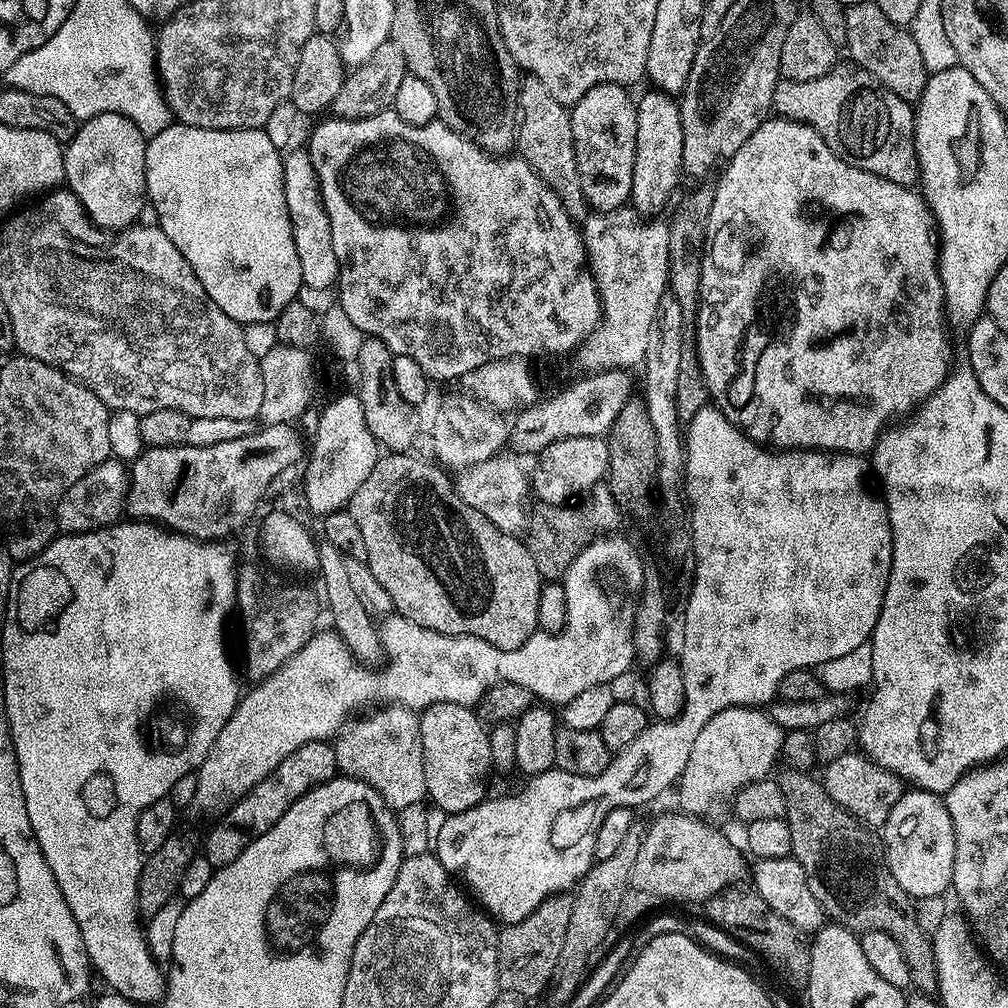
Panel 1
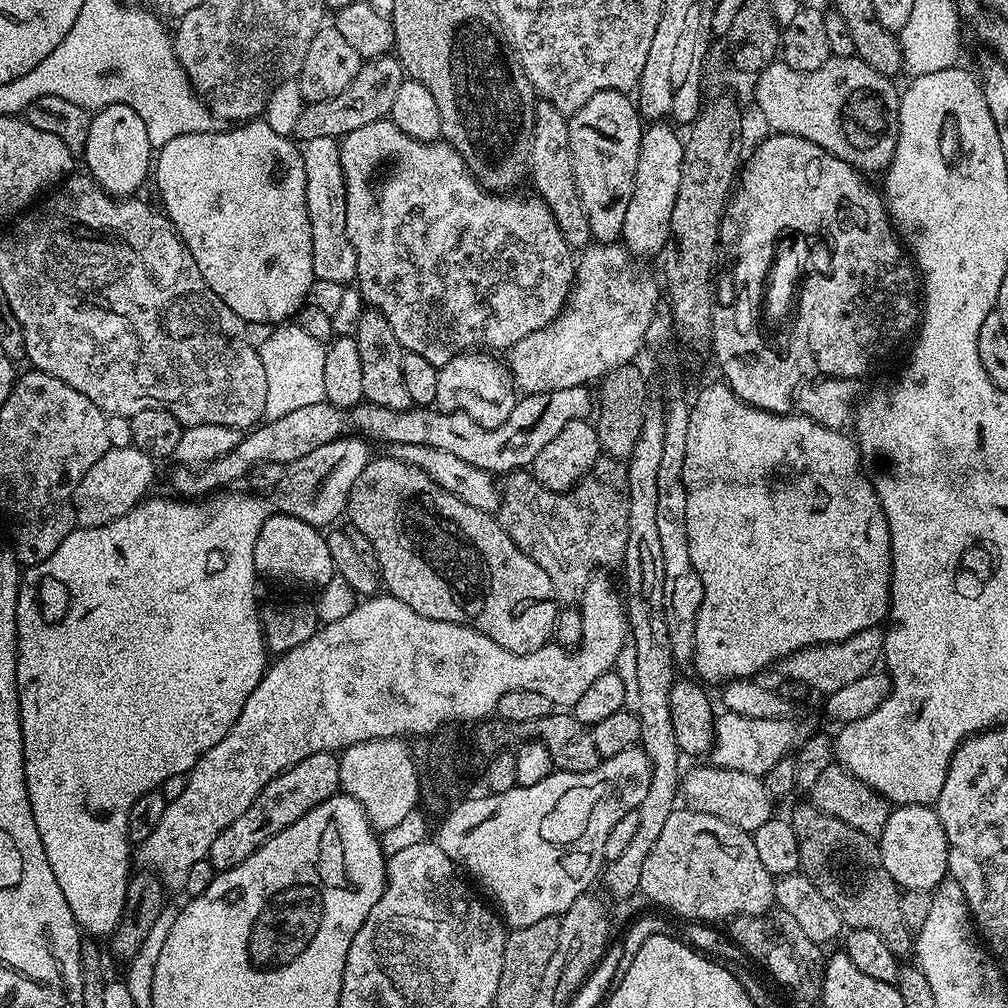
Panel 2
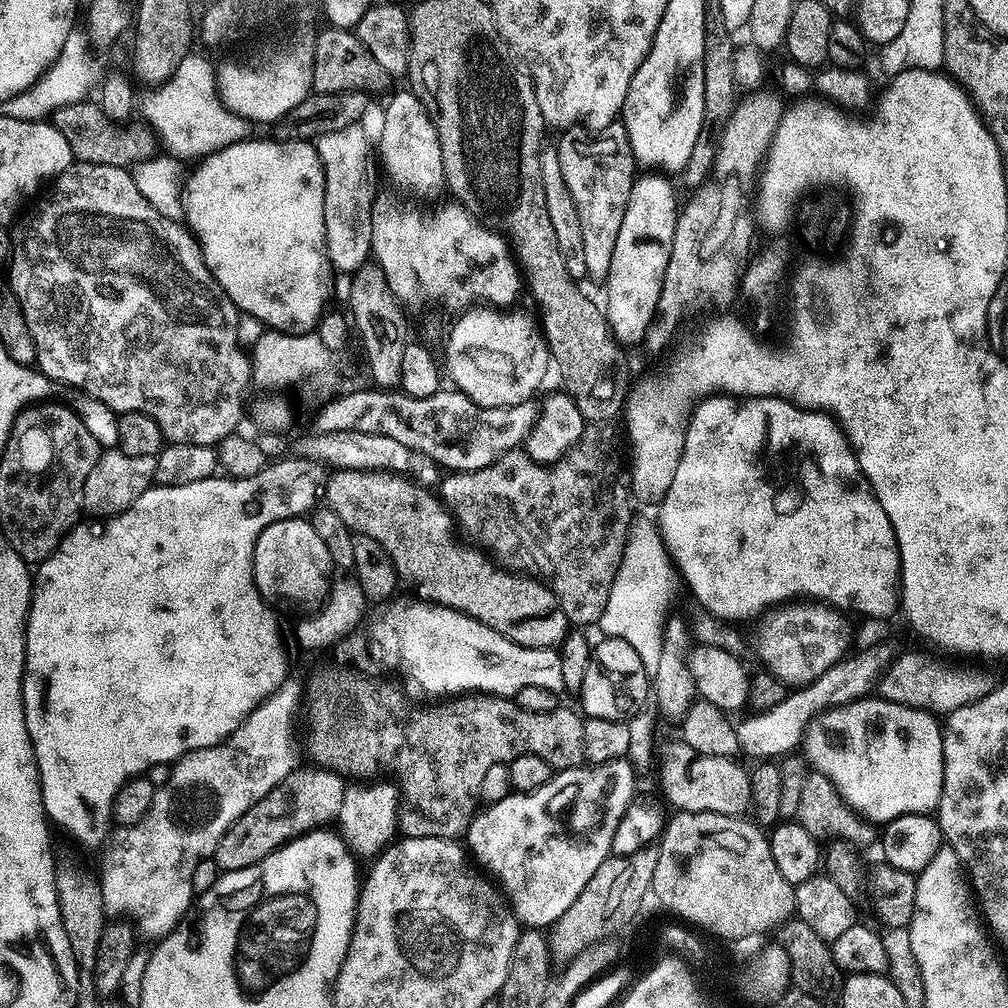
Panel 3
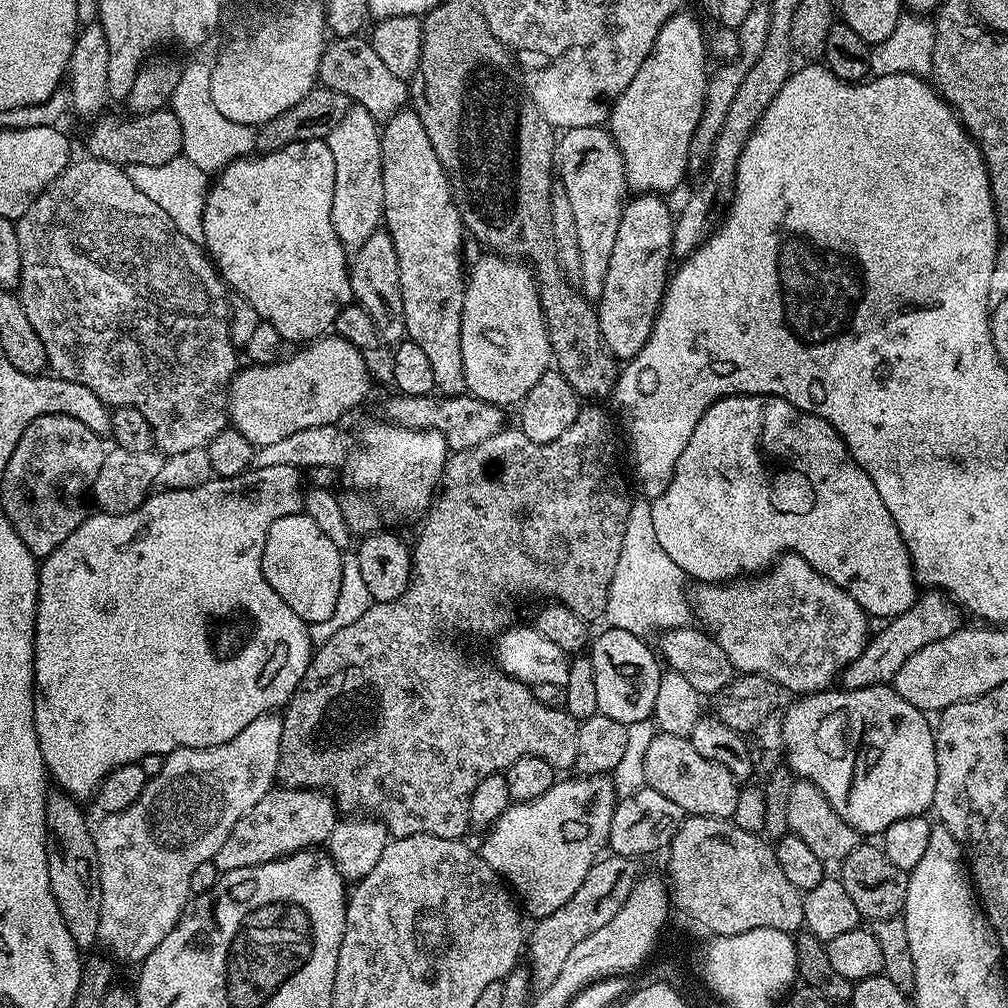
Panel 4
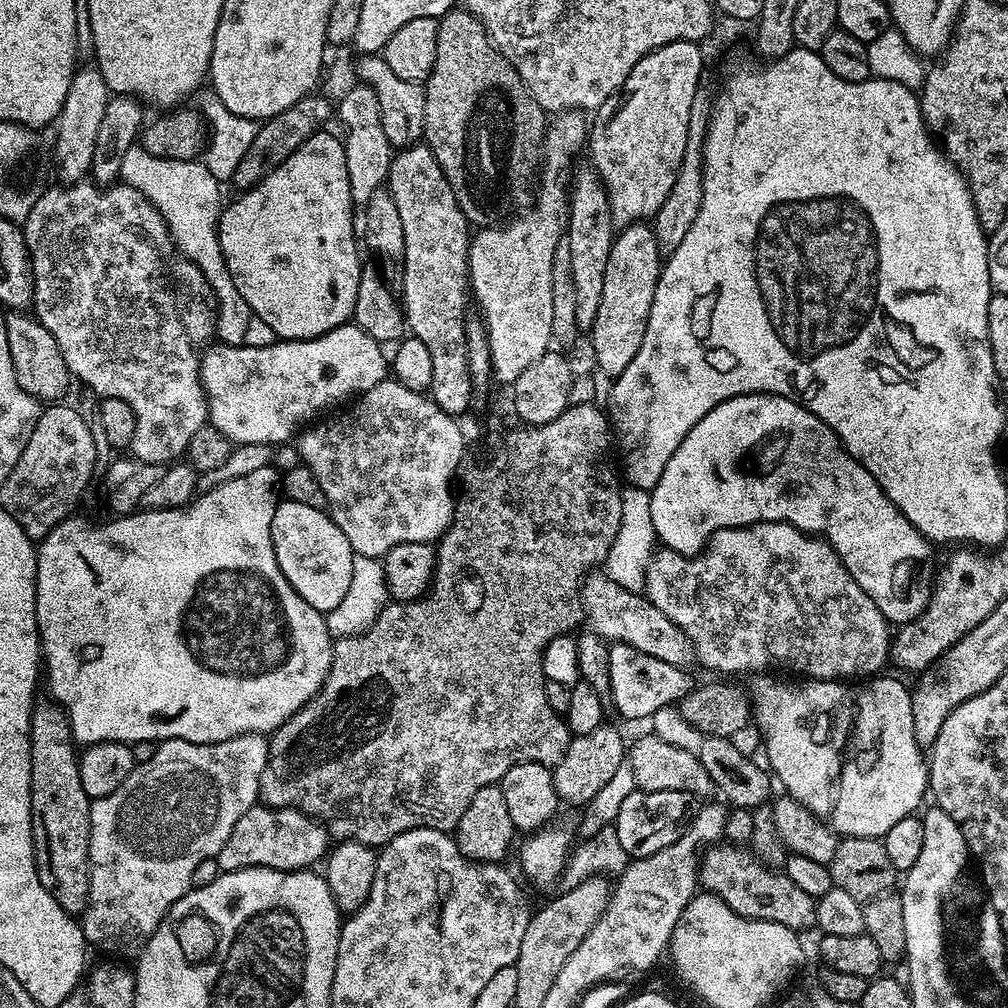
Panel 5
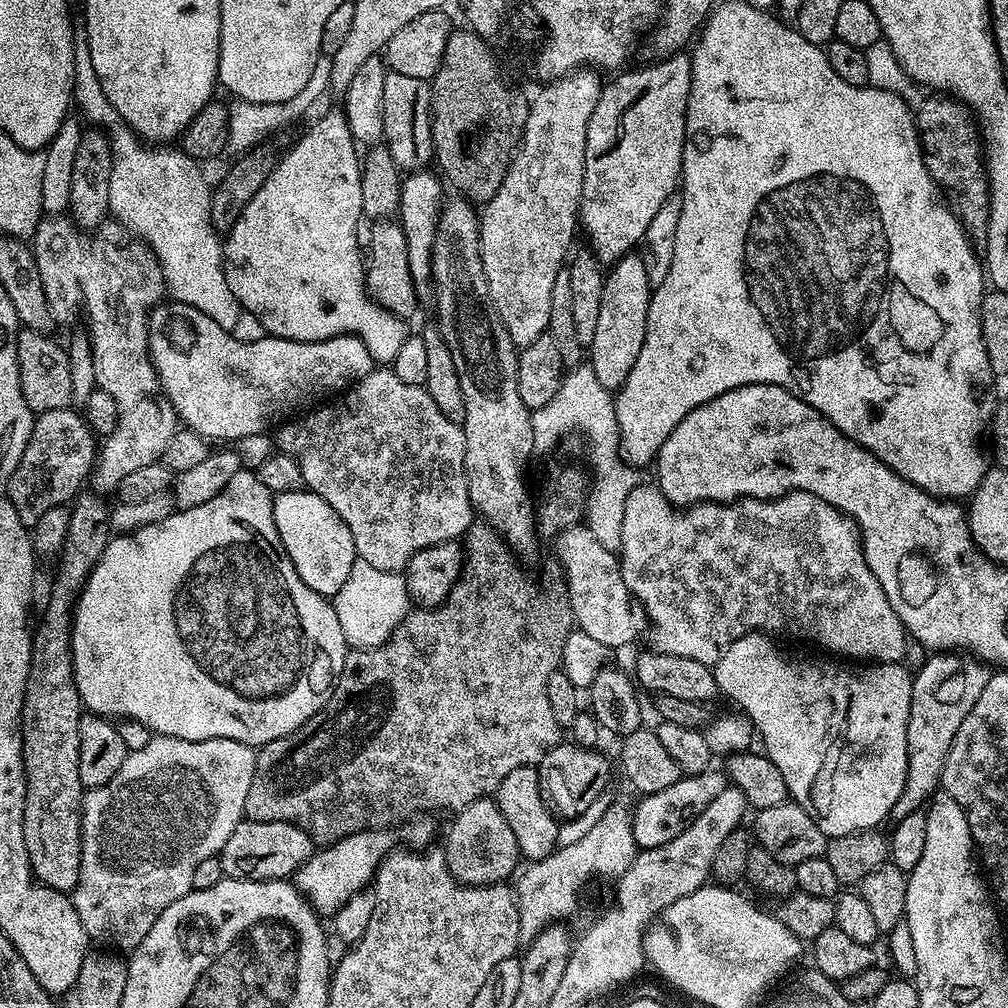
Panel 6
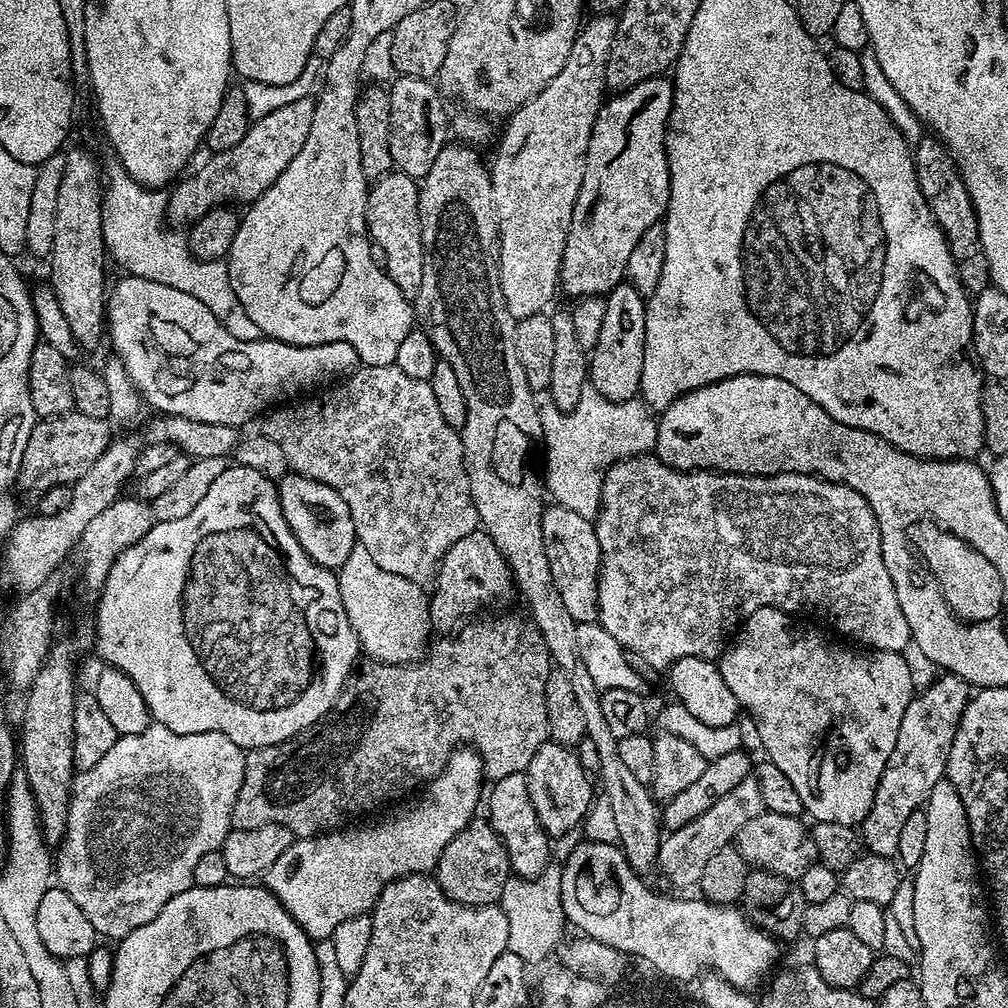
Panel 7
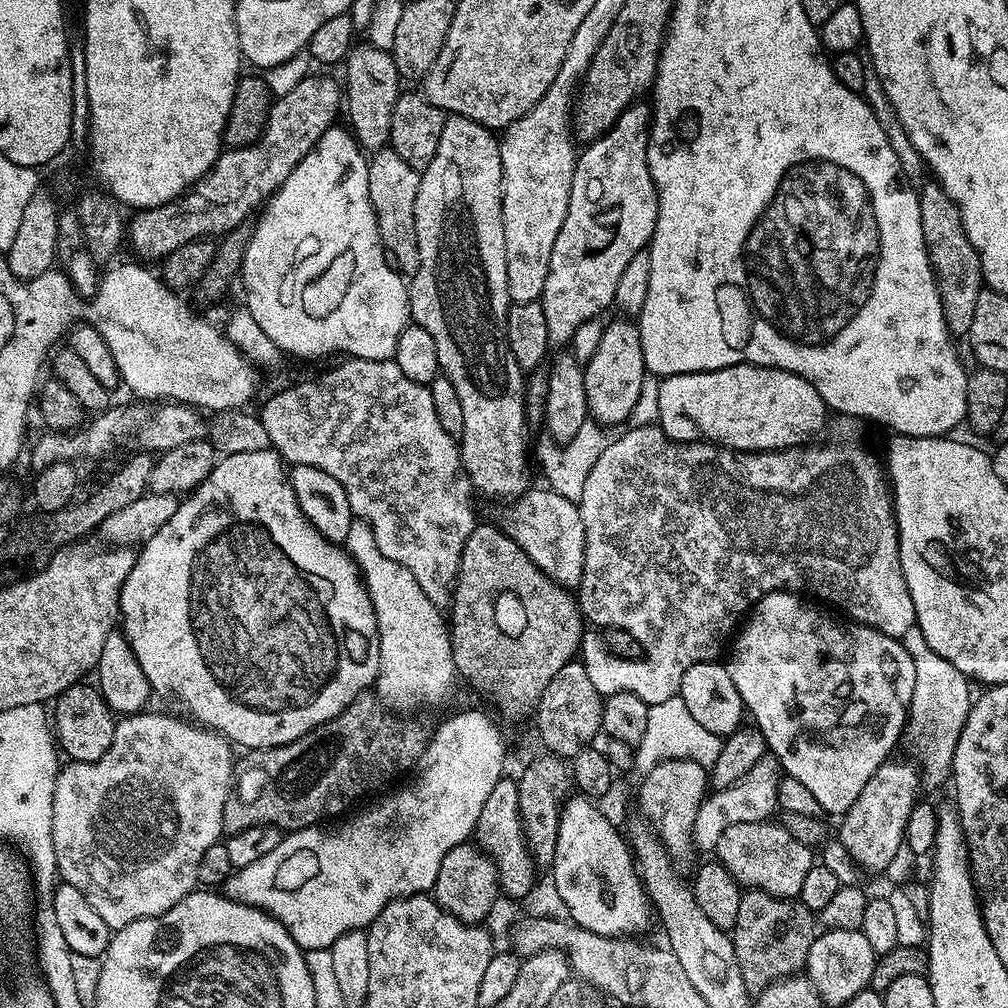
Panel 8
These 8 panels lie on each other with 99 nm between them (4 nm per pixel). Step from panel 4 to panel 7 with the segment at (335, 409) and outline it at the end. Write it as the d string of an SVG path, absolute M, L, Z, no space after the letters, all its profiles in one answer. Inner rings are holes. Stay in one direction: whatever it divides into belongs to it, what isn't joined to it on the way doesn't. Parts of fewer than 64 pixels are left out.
M125 275L123 279L111 285L107 297L106 336L112 339L115 359L124 363L126 374L140 392L143 403L165 416L192 418L194 422L218 422L239 429L240 424L255 421L273 406L291 401L305 390L316 390L337 378L347 378L361 367L350 342L298 346L267 338L239 341L230 334L221 317L210 314L210 310L191 294L137 276Z

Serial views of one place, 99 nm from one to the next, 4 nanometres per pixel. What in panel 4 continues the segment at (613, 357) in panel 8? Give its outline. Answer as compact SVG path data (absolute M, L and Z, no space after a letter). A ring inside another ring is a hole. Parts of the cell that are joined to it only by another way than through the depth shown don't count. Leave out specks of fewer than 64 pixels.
M656 194L633 195L624 205L622 222L618 222L618 235L610 253L610 270L606 270L606 286L602 286L596 314L604 345L620 362L634 359L638 350L648 347L670 279L668 263L674 260L674 212L664 200L667 199Z

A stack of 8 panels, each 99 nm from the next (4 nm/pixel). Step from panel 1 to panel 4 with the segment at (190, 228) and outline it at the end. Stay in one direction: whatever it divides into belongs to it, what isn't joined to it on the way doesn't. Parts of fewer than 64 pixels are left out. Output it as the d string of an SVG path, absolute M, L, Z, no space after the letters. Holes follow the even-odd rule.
M303 140L302 142L294 142L290 146L286 146L279 152L265 152L263 154L253 155L251 158L245 158L243 160L235 160L227 168L223 169L219 173L218 179L220 181L211 185L208 202L204 206L204 238L202 241L203 247L206 249L207 255L210 257L213 264L216 266L217 272L220 273L221 280L233 293L236 292L240 295L239 299L245 304L249 304L250 307L259 314L261 321L270 323L274 326L280 335L281 341L288 342L288 340L304 340L300 342L311 342L327 333L329 329L333 327L338 318L338 314L343 310L344 305L349 303L353 299L352 287L350 286L350 278L348 277L348 265L350 263L349 253L346 251L343 242L338 238L338 234L334 230L334 222L330 218L330 210L332 209L332 203L334 202L334 154L330 154L330 146L324 140Z

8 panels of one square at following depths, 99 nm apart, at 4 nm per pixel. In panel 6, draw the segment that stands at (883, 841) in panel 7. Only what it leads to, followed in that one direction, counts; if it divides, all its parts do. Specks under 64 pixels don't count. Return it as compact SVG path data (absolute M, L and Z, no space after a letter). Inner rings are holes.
M962 652L935 653L925 659L917 672L908 690L911 694L911 706L906 732L906 786L898 802L894 802L891 815L893 821L906 818L906 814L917 811L941 787L940 775L944 769L946 754L950 754L950 746L959 727L982 696L986 682L992 675L991 669L983 661Z

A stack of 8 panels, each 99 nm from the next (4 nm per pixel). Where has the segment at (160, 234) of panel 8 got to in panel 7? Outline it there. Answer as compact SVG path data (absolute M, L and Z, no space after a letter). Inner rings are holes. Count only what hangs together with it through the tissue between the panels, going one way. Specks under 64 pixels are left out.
M303 96L298 98L298 102L290 102L271 114L255 117L238 146L225 152L211 153L207 157L209 160L193 176L185 175L171 189L173 192L168 196L167 223L172 226L190 226L211 208L218 208L229 202L241 206L251 204L267 188L274 186L278 174L282 174L282 170L286 170L286 166L294 162L298 150L306 146L306 137L310 134L310 126L315 117L316 102L312 96Z

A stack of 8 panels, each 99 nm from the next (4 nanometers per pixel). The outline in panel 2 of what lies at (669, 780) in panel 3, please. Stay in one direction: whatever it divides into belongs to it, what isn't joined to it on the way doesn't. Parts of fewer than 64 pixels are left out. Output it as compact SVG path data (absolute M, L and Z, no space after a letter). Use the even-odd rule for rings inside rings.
M713 764L698 766L690 771L687 769L681 779L680 794L691 811L714 814L749 834L774 816L774 801L766 790L763 779L746 774L745 771L718 768Z

